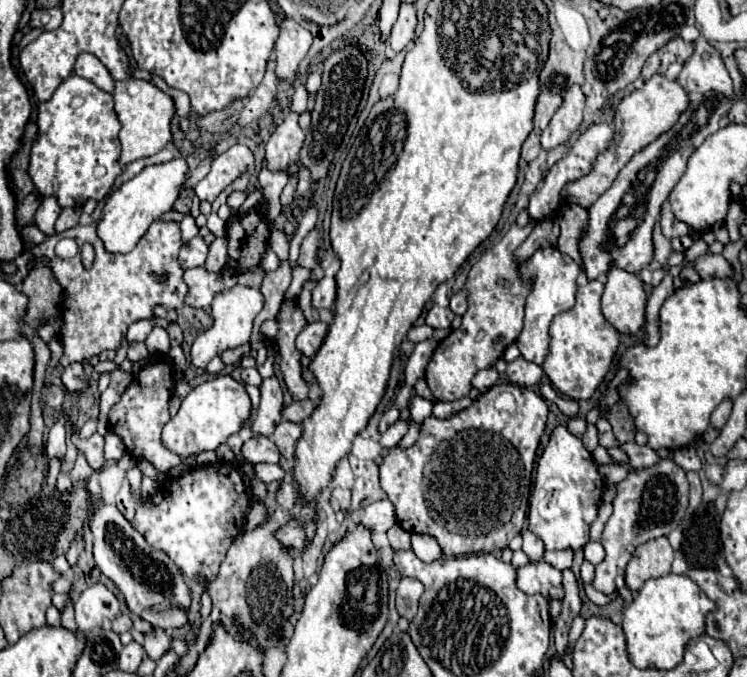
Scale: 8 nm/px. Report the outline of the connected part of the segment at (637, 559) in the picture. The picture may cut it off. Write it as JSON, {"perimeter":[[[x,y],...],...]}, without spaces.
{"perimeter":[[[657,537],[651,539],[649,543],[639,545],[633,551],[631,561],[627,563],[625,569],[627,589],[637,593],[647,579],[671,573],[671,563],[673,563],[673,547],[669,545],[667,537]]]}

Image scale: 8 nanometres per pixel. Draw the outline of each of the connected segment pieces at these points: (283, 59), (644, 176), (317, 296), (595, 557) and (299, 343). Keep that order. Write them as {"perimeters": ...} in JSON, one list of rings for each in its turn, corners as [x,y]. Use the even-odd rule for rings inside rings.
{"perimeters":[[[[295,19],[281,21],[281,35],[275,43],[275,73],[279,79],[289,79],[295,75],[297,65],[307,55],[311,43],[311,33]]],[[[715,91],[705,93],[701,101],[691,101],[689,107],[679,115],[677,123],[669,131],[659,135],[653,143],[649,143],[647,147],[637,151],[629,159],[629,163],[617,173],[617,179],[613,181],[613,185],[587,209],[589,219],[585,223],[585,231],[579,239],[583,273],[587,275],[587,279],[597,279],[599,275],[607,273],[611,267],[621,267],[629,273],[639,273],[641,267],[651,263],[651,259],[653,259],[651,233],[653,233],[655,221],[659,219],[661,205],[667,199],[669,191],[679,181],[679,177],[683,175],[683,171],[687,167],[687,159],[691,157],[691,153],[705,141],[707,135],[711,135],[719,129],[719,121],[727,115],[729,107],[731,107],[731,99],[727,99]],[[635,209],[643,211],[641,223],[635,227],[629,241],[623,247],[617,247],[613,243],[611,233],[609,233],[611,221],[619,213],[635,211]]],[[[323,277],[313,289],[313,307],[315,309],[333,309],[337,297],[337,285],[333,277]]],[[[589,542],[584,547],[584,558],[589,562],[600,562],[601,556],[604,559],[605,551],[599,542]]],[[[317,321],[317,323],[307,323],[303,327],[303,331],[297,335],[295,347],[305,355],[305,357],[313,357],[317,353],[317,349],[321,347],[323,339],[327,335],[327,323]]]]}

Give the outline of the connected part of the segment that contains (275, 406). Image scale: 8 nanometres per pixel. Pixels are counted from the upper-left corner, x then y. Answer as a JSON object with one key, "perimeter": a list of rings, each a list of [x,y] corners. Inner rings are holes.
{"perimeter":[[[273,375],[269,379],[263,379],[259,389],[261,389],[261,403],[257,407],[251,429],[255,435],[271,435],[277,423],[281,423],[281,407],[283,407],[281,383]]]}

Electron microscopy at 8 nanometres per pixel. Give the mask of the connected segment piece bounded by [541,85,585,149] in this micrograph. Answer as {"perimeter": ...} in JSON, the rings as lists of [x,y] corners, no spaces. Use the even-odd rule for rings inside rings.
{"perimeter":[[[573,85],[567,89],[561,107],[555,111],[553,119],[541,133],[541,147],[553,149],[569,139],[569,135],[581,125],[583,119],[583,107],[585,107],[585,95],[581,91],[581,85]]]}

